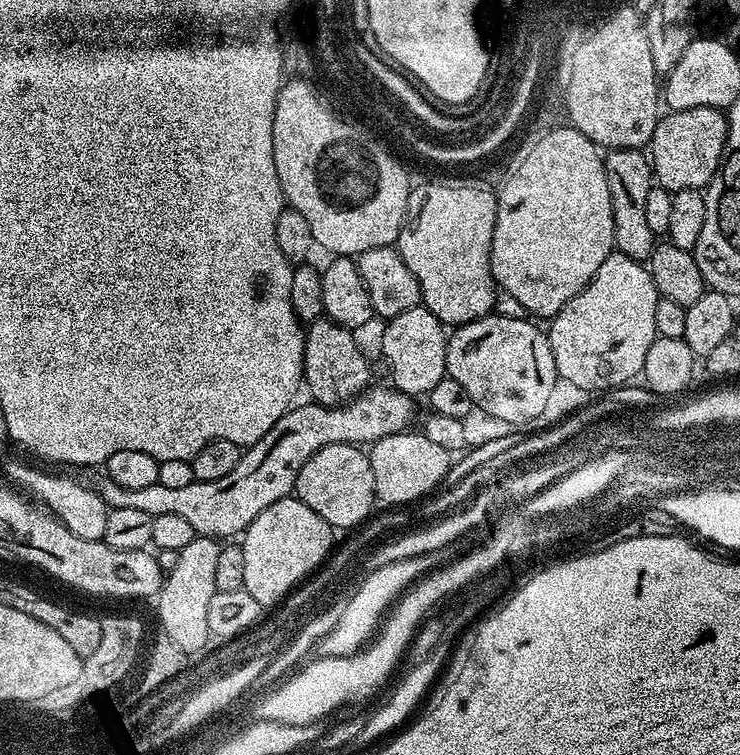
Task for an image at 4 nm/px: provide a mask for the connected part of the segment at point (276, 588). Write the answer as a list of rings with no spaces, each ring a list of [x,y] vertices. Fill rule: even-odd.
[[[289,498],[274,502],[274,506],[262,510],[243,533],[242,547],[248,567],[244,591],[249,592],[261,606],[279,605],[289,592],[328,560],[334,548],[332,535],[332,525],[300,500]]]

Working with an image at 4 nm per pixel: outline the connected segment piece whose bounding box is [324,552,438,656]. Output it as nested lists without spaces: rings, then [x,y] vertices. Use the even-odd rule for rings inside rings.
[[[430,552],[416,557],[406,557],[388,565],[374,568],[371,574],[362,579],[355,587],[356,592],[349,598],[343,610],[339,611],[333,629],[325,633],[326,650],[330,656],[349,656],[359,651],[375,633],[387,611],[411,587],[411,584],[421,579],[438,566],[437,553]]]

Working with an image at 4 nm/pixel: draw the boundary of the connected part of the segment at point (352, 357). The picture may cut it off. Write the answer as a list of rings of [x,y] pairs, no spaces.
[[[319,318],[311,321],[304,332],[304,379],[312,391],[311,399],[318,404],[345,404],[369,387],[368,360],[356,345],[353,329],[343,328],[333,320]]]

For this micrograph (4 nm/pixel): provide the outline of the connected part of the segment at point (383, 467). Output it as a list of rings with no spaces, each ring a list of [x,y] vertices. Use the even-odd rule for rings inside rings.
[[[405,430],[390,434],[376,441],[368,452],[368,461],[374,470],[374,486],[377,497],[388,504],[408,504],[419,496],[427,494],[431,488],[445,483],[445,476],[450,467],[450,454],[442,446],[430,442],[419,431]]]

